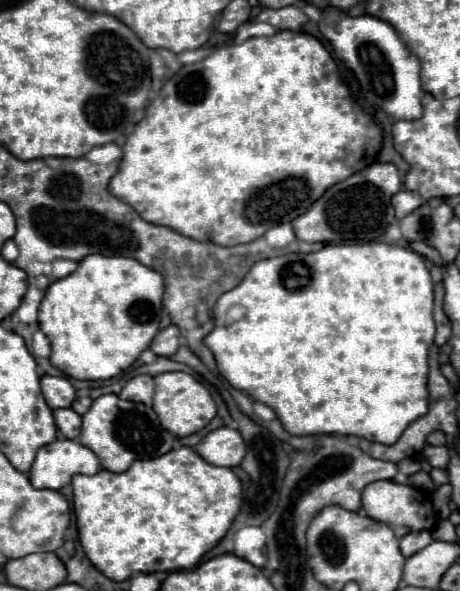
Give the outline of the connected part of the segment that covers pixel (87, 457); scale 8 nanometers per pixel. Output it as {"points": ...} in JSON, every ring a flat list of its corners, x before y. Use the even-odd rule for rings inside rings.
{"points":[[56,439,38,449,30,469,30,481,38,489,62,489,72,481,72,475,96,475,100,459,78,441]]}

